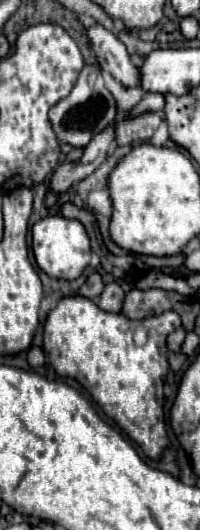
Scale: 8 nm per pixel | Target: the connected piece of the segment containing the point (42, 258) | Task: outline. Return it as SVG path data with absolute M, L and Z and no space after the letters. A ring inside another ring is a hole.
M47 215L39 219L31 229L31 249L35 255L35 261L41 271L45 271L49 277L55 279L77 279L83 269L89 265L91 259L91 245L89 237L85 233L85 227L79 221L65 219L63 215Z

